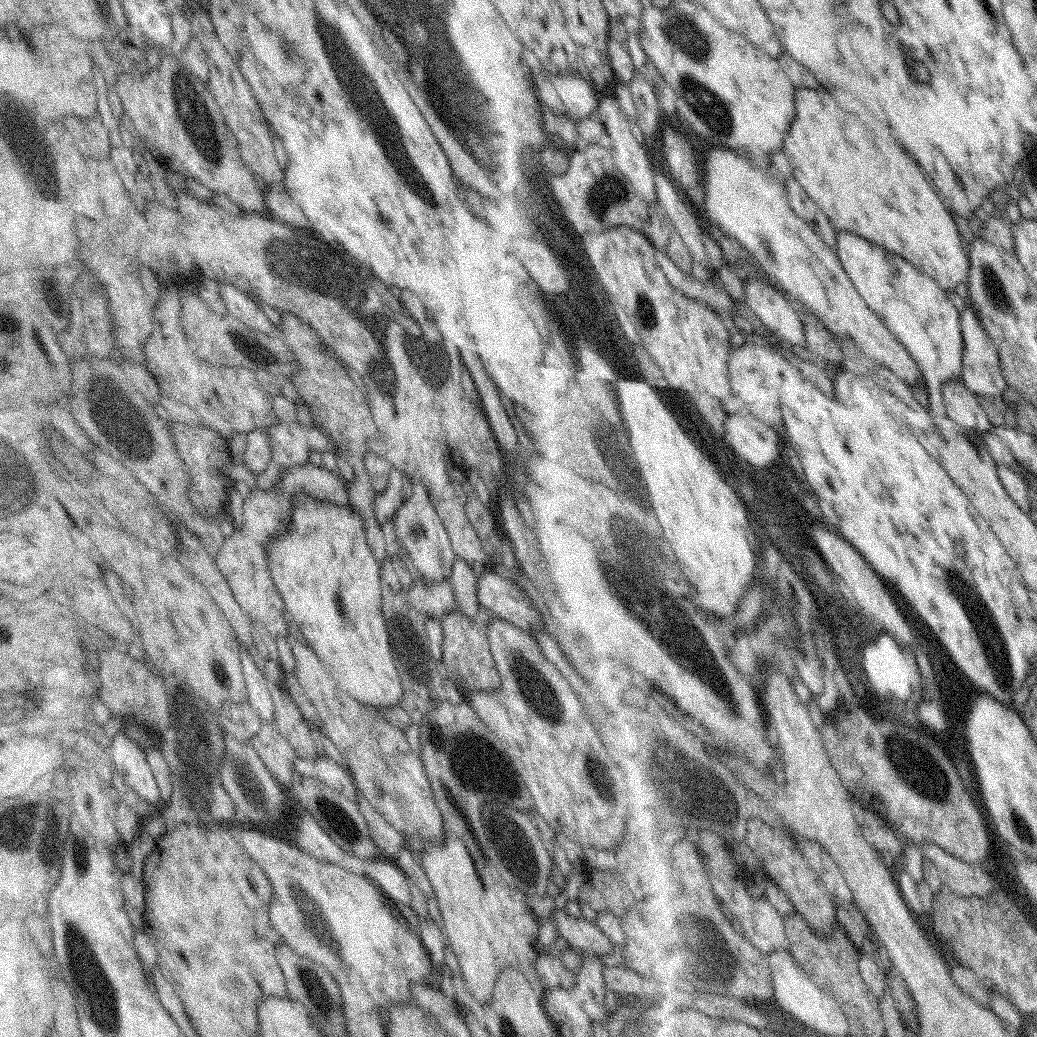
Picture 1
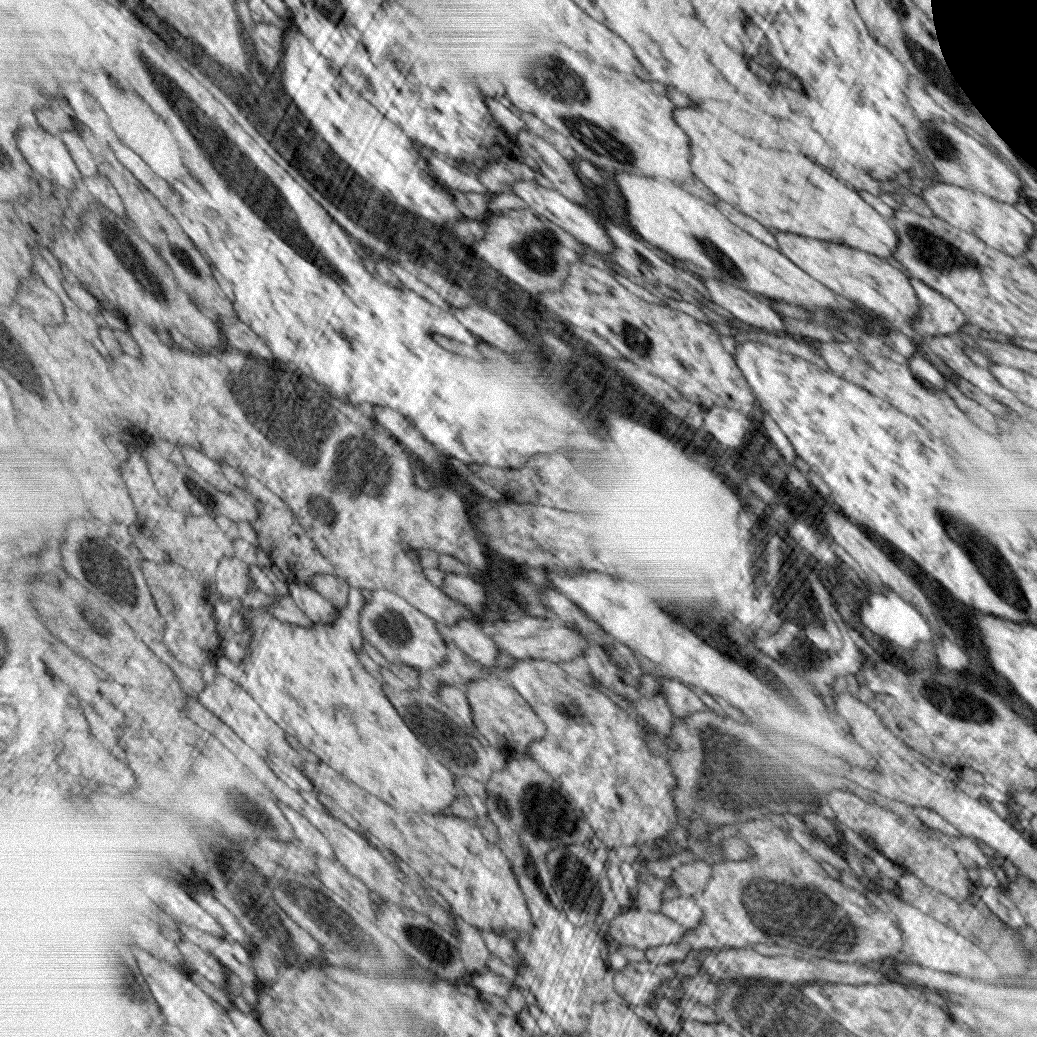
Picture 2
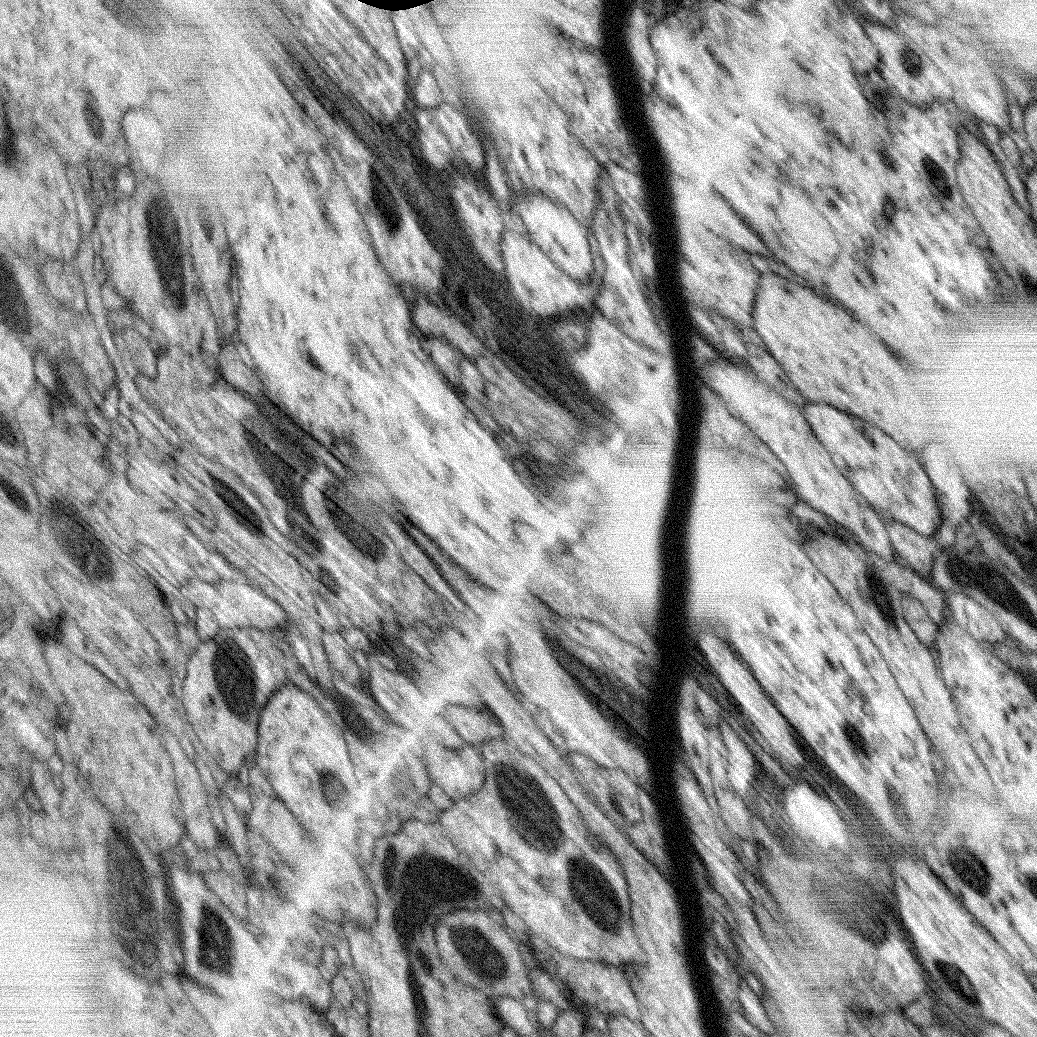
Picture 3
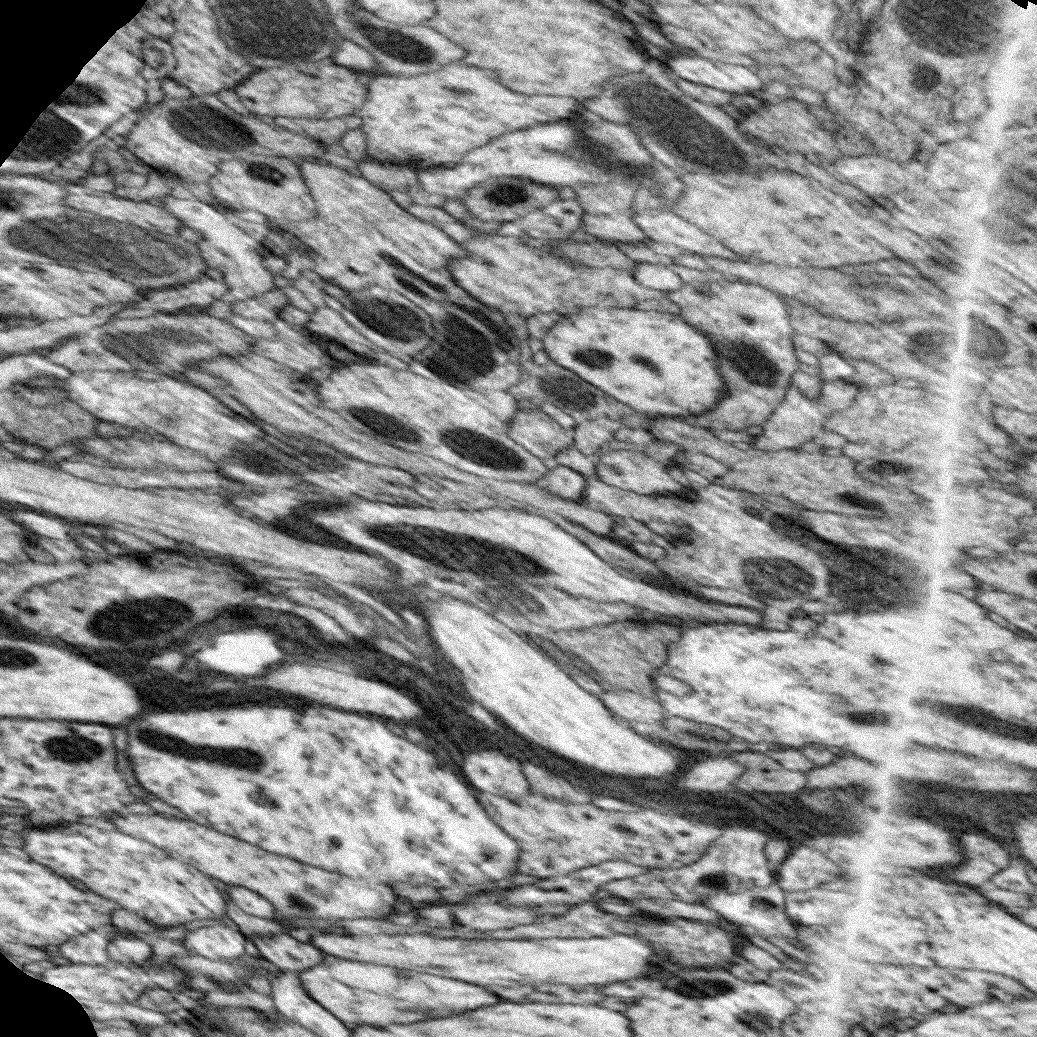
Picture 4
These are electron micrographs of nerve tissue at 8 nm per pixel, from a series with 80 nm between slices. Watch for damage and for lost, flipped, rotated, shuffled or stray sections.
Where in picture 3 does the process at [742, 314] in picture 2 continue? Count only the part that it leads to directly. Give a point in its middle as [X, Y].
[768, 480]

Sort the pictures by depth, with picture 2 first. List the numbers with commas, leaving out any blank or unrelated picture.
2, 1, 4, 3

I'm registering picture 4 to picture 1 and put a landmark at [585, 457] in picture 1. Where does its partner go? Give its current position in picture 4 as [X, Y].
[598, 647]

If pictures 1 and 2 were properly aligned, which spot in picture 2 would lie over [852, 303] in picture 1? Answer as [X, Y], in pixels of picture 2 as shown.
[804, 284]

